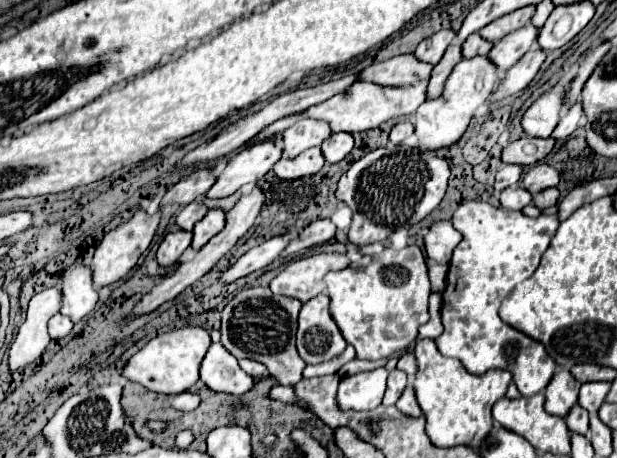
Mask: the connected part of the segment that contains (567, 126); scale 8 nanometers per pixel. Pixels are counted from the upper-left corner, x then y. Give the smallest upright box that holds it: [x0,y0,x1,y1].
[552,100,584,140]

